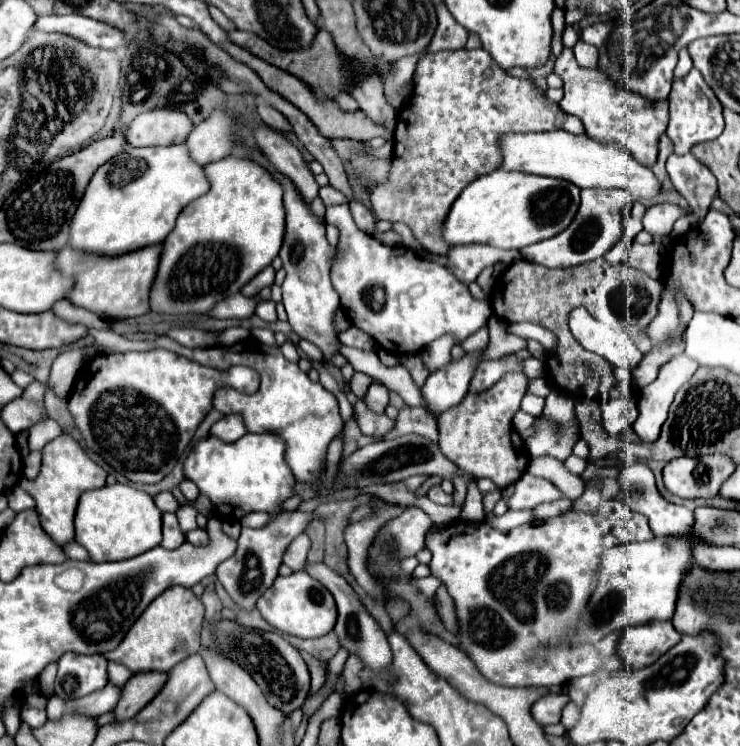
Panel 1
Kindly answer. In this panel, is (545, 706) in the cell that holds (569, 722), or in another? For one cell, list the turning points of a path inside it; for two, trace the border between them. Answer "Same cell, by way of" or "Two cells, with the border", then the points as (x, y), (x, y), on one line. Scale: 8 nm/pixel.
Two cells, with the border (560, 722), (562, 718), (563, 708), (567, 704), (569, 704), (569, 702), (572, 702)

